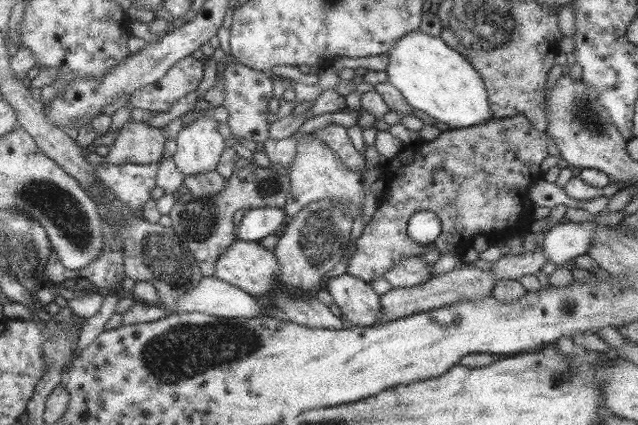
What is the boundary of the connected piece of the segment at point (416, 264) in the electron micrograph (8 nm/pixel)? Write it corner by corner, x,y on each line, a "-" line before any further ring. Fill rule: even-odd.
410,255
392,265
381,276
392,289
412,288
432,278
432,263
424,263
420,255

